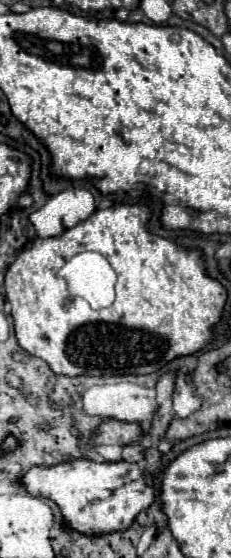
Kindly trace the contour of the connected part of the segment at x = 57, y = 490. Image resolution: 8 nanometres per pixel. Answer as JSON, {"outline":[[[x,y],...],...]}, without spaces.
{"outline":[[[84,458],[84,460],[70,460],[52,468],[34,466],[22,476],[22,486],[34,496],[52,498],[60,506],[68,522],[68,528],[78,530],[82,534],[104,534],[104,532],[114,532],[114,530],[126,530],[134,522],[138,512],[148,508],[154,502],[154,494],[156,494],[154,488],[150,486],[150,478],[144,476],[140,466],[136,462],[124,462],[124,460],[114,462],[114,464],[110,462],[98,464],[98,462]]]}

